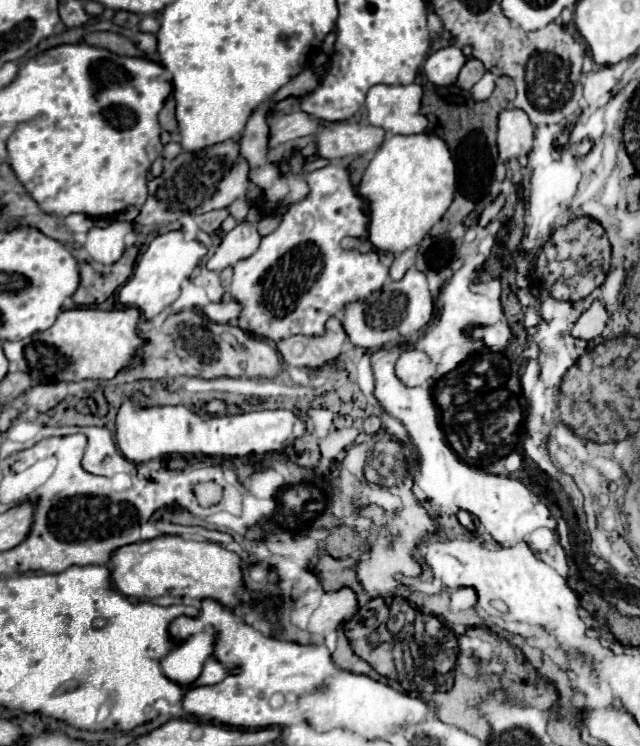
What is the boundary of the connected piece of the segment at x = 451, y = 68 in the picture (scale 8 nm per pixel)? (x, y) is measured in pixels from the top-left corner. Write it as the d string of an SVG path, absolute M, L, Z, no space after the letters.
M448 45L444 49L438 49L436 53L432 53L426 59L424 73L430 83L440 85L440 87L448 87L448 85L456 83L456 77L458 77L464 63L466 63L466 57L462 55L460 47Z

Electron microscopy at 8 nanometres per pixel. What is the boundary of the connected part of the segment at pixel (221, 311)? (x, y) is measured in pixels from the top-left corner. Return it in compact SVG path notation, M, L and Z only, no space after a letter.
M220 301L220 303L208 303L206 307L200 307L200 313L206 315L214 323L228 323L232 319L238 319L240 305L236 301Z

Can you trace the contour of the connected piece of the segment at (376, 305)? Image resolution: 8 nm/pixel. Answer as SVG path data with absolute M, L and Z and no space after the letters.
M412 267L404 275L404 279L388 283L382 291L374 293L370 299L346 305L342 323L350 341L356 347L382 349L382 347L398 345L404 337L418 333L432 319L432 311L434 311L434 303L426 283L426 275L416 267Z

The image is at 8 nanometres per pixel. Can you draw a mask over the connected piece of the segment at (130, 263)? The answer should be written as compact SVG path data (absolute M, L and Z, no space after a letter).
M136 247L126 249L122 259L116 261L108 269L108 273L98 273L90 267L90 263L82 261L80 263L80 287L72 297L74 303L78 307L104 303L116 291L116 287L120 287L128 281L128 277L132 275L132 269L134 269L136 255L138 255Z

